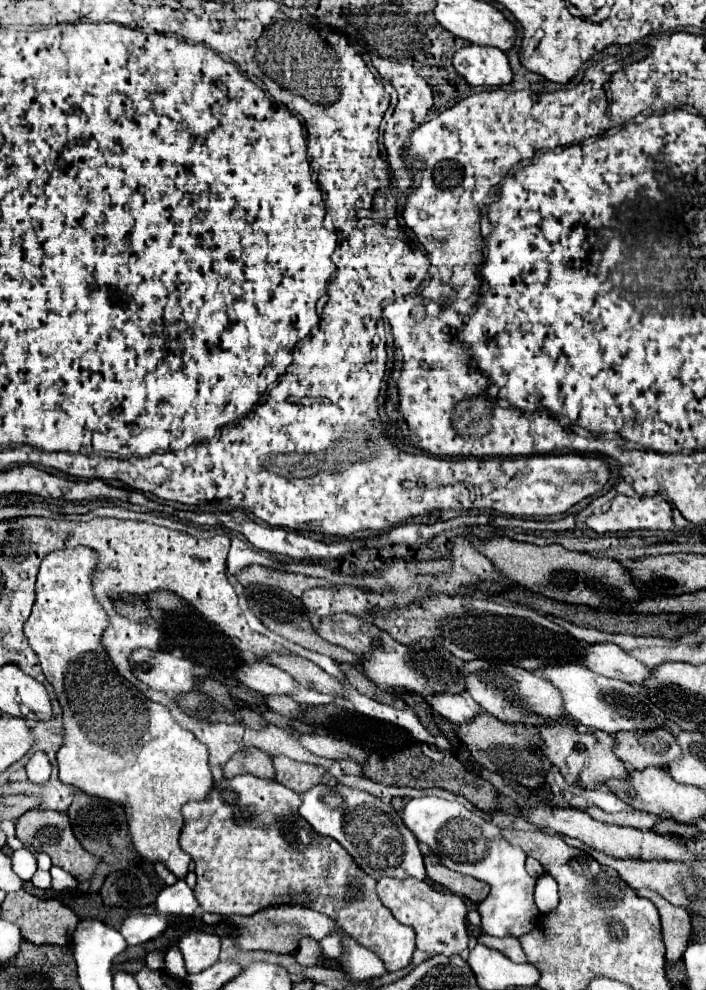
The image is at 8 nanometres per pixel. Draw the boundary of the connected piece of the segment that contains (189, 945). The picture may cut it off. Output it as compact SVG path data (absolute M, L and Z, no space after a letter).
M192 932L180 940L180 950L184 954L186 972L196 974L218 962L220 938L208 932Z

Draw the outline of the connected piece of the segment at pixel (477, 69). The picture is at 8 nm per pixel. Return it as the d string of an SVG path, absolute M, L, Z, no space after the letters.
M466 46L454 54L454 68L470 86L504 86L512 82L512 68L502 50L494 46Z

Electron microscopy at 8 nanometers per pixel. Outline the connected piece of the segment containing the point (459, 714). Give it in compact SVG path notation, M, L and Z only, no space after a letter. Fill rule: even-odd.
M436 694L436 696L428 698L428 702L434 712L442 714L444 718L448 718L454 724L470 722L476 716L476 712L468 706L468 702L462 694Z

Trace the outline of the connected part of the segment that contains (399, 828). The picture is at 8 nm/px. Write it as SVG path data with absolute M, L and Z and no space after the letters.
M396 824L396 832L404 836L404 852L400 852L400 864L396 864L396 868L376 868L376 872L380 872L380 878L392 876L404 880L412 876L418 880L426 880L426 870L424 870L422 852L418 848L418 840L404 824Z

